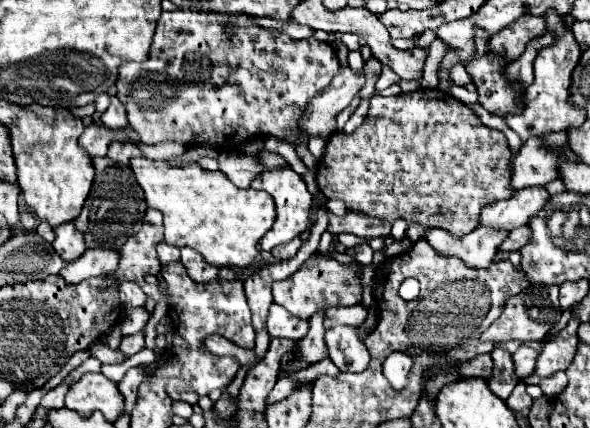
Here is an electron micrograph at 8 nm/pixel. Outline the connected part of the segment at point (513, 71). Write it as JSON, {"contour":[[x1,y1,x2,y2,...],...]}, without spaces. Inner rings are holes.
{"contour":[[544,36,540,40,534,40,530,46,526,46,526,52,516,62,512,62,510,68,506,68,506,76,518,76,518,80,522,80,522,84,526,84,526,88,528,88,530,80,534,80,532,62,534,62,538,48,544,48,546,44,552,44,552,42,554,42,552,36]]}

